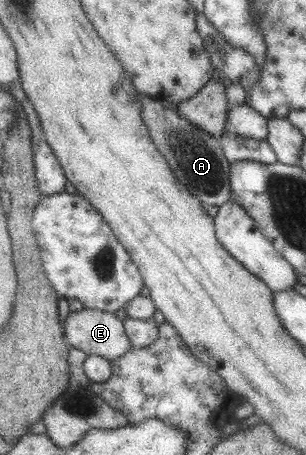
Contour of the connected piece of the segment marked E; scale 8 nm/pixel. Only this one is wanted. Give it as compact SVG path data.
M83 307L81 311L73 311L67 316L64 322L64 335L71 347L82 349L86 354L95 354L111 361L125 353L131 346L127 334L124 332L124 323L119 321L114 313L105 313L97 309Z

